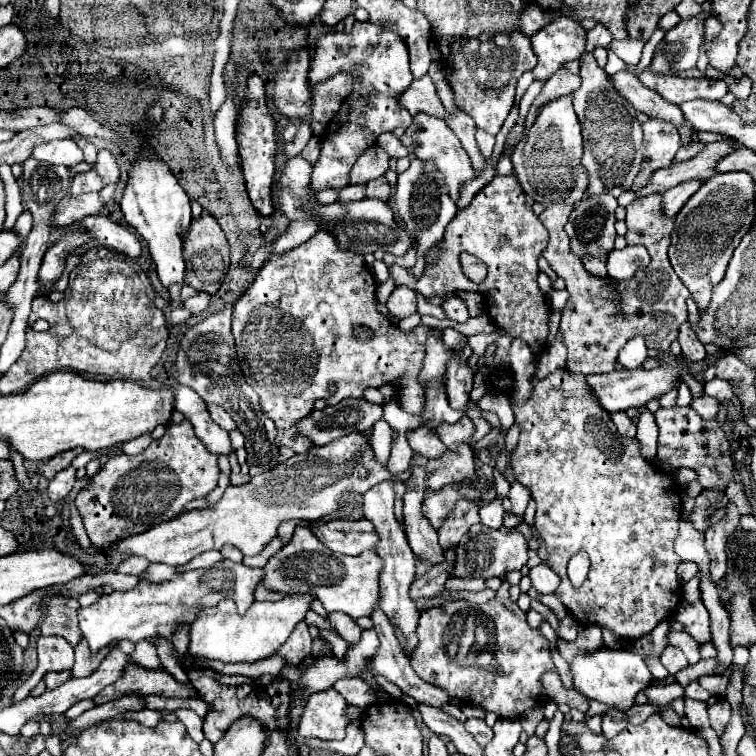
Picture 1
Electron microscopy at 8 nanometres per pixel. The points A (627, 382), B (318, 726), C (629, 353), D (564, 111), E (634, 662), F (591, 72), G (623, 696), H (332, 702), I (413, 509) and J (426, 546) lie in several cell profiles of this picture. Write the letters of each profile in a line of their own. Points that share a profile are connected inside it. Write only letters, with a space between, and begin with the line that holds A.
A
B H
C
D
E G
F
I J

